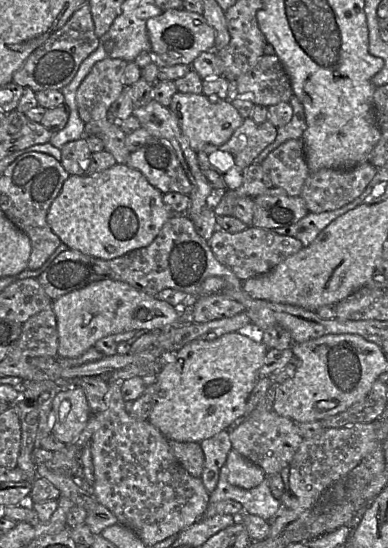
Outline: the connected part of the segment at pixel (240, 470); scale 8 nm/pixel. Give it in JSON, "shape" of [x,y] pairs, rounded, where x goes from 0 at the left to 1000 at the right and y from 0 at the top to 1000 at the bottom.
{"shape":[[[601,818],[588,827],[580,849],[588,854],[588,880],[608,889],[649,892],[686,872],[673,852],[629,836]]]}

